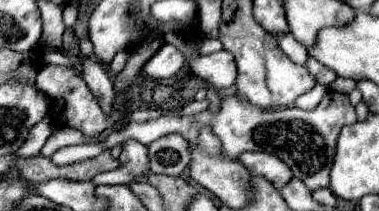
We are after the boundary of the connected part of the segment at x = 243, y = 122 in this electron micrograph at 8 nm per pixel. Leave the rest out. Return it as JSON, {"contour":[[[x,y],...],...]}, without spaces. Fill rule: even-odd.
{"contour":[[[328,91],[320,105],[312,111],[304,111],[298,107],[282,107],[282,109],[260,109],[250,105],[250,101],[242,95],[232,95],[220,101],[220,109],[216,113],[212,111],[200,111],[194,115],[184,115],[184,117],[160,117],[154,121],[146,123],[128,123],[124,129],[110,133],[104,141],[98,143],[88,143],[88,145],[74,145],[74,147],[62,147],[58,149],[50,159],[58,165],[82,161],[88,157],[96,157],[102,153],[102,147],[114,147],[122,145],[122,141],[140,141],[142,145],[150,145],[152,141],[160,139],[166,133],[180,133],[186,141],[196,143],[200,129],[210,127],[214,135],[222,141],[222,155],[236,159],[240,153],[246,151],[266,151],[290,165],[294,171],[294,177],[304,181],[306,187],[318,189],[318,187],[328,187],[328,175],[332,169],[332,161],[336,155],[336,139],[342,127],[354,125],[356,123],[356,113],[352,103],[348,101],[348,95]]]}

